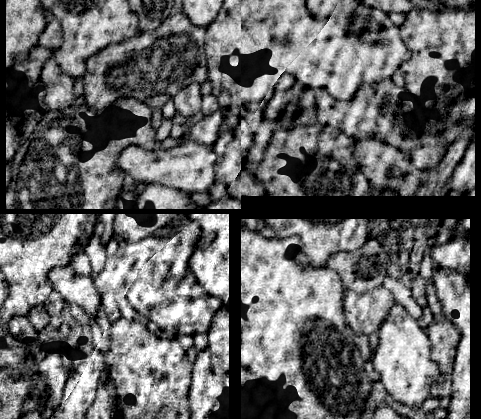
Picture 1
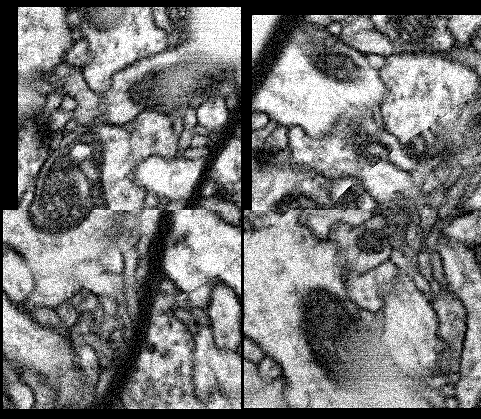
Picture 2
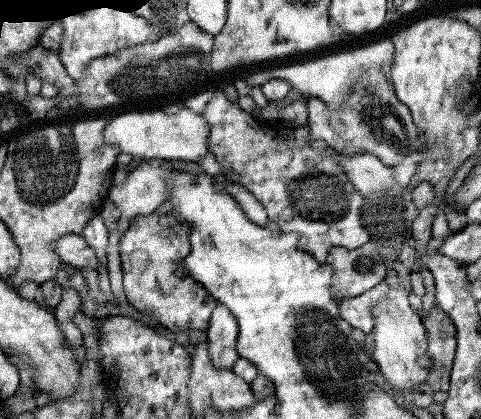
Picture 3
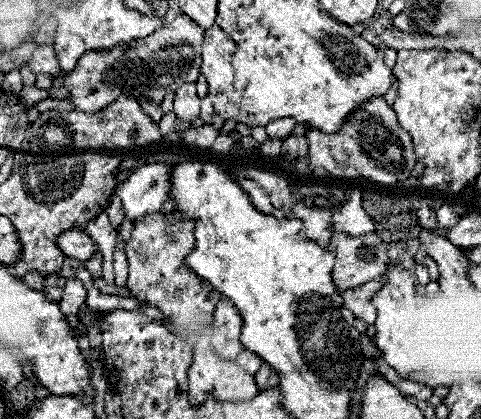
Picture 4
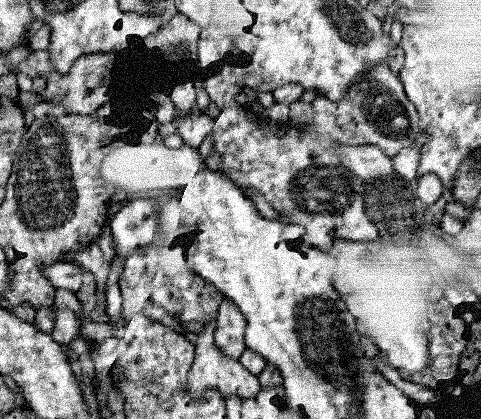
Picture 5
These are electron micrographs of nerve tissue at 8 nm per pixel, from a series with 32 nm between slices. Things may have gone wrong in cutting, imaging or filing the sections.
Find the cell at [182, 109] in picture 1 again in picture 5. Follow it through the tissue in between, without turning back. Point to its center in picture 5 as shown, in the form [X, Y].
[183, 93]

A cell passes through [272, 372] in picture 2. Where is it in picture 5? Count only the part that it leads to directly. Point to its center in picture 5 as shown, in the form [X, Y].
[271, 377]

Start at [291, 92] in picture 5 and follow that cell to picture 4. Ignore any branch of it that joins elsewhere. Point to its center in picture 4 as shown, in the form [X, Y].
[279, 129]

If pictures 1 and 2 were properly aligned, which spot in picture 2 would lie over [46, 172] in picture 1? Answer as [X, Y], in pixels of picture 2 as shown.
[71, 187]

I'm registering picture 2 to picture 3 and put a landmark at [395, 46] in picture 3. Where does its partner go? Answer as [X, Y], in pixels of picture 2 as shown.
[384, 85]

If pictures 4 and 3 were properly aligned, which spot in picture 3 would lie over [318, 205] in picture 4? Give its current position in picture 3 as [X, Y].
[314, 219]

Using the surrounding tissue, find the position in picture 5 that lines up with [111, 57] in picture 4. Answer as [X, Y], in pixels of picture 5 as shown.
[107, 59]

